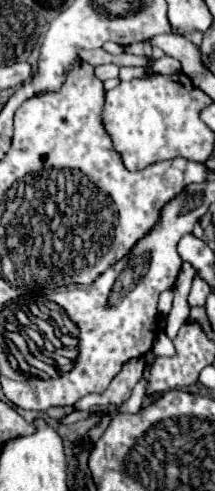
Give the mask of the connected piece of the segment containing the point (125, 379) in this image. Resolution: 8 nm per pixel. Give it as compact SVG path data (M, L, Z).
M142 359L128 361L104 393L100 393L100 395L90 393L90 395L82 397L80 401L76 401L74 409L76 411L88 411L90 407L102 407L102 405L110 405L110 403L112 405L124 403L130 397L134 385L140 381L142 371L144 371L144 361Z

